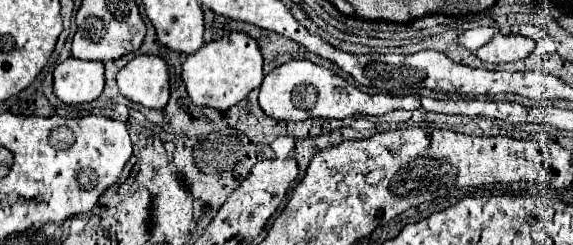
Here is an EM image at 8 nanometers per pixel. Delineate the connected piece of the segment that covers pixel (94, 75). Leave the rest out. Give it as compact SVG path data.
M68 57L54 69L54 93L60 101L90 103L104 89L104 63Z

